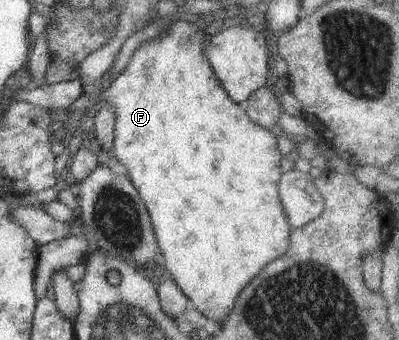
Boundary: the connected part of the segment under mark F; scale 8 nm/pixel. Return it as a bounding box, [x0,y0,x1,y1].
[99,19,290,324]

